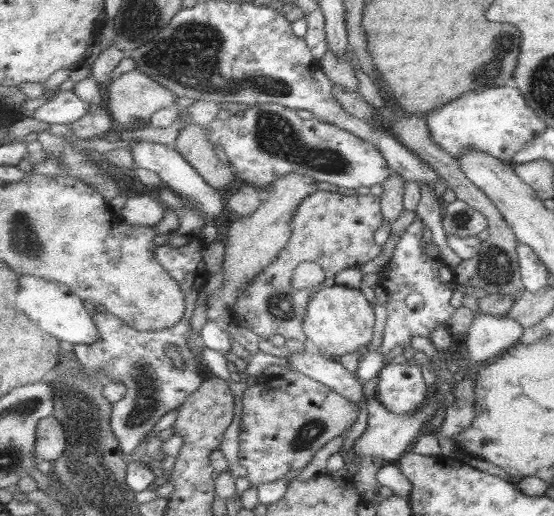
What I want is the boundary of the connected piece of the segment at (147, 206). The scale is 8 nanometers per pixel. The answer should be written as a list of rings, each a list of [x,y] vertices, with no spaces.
[[[149,192],[130,198],[122,209],[120,217],[128,221],[128,224],[155,225],[164,222],[168,214],[168,208],[163,202],[156,202],[149,196]]]

